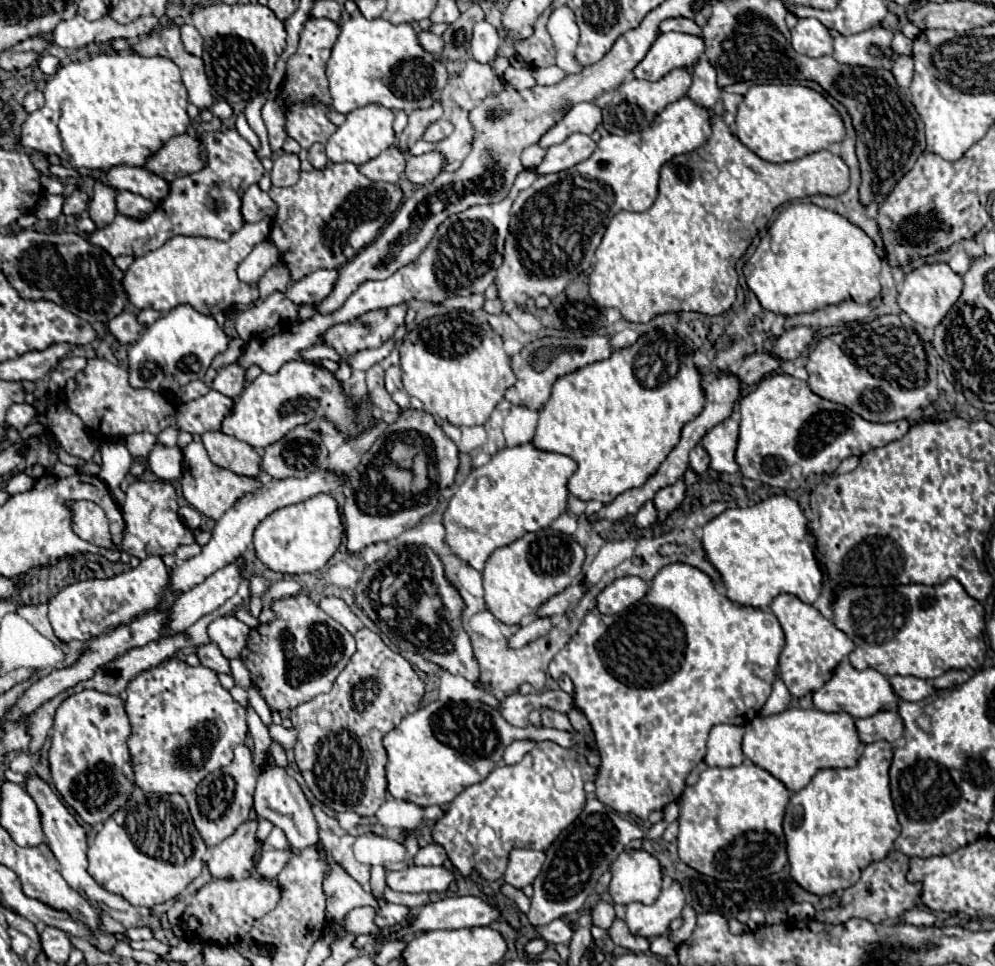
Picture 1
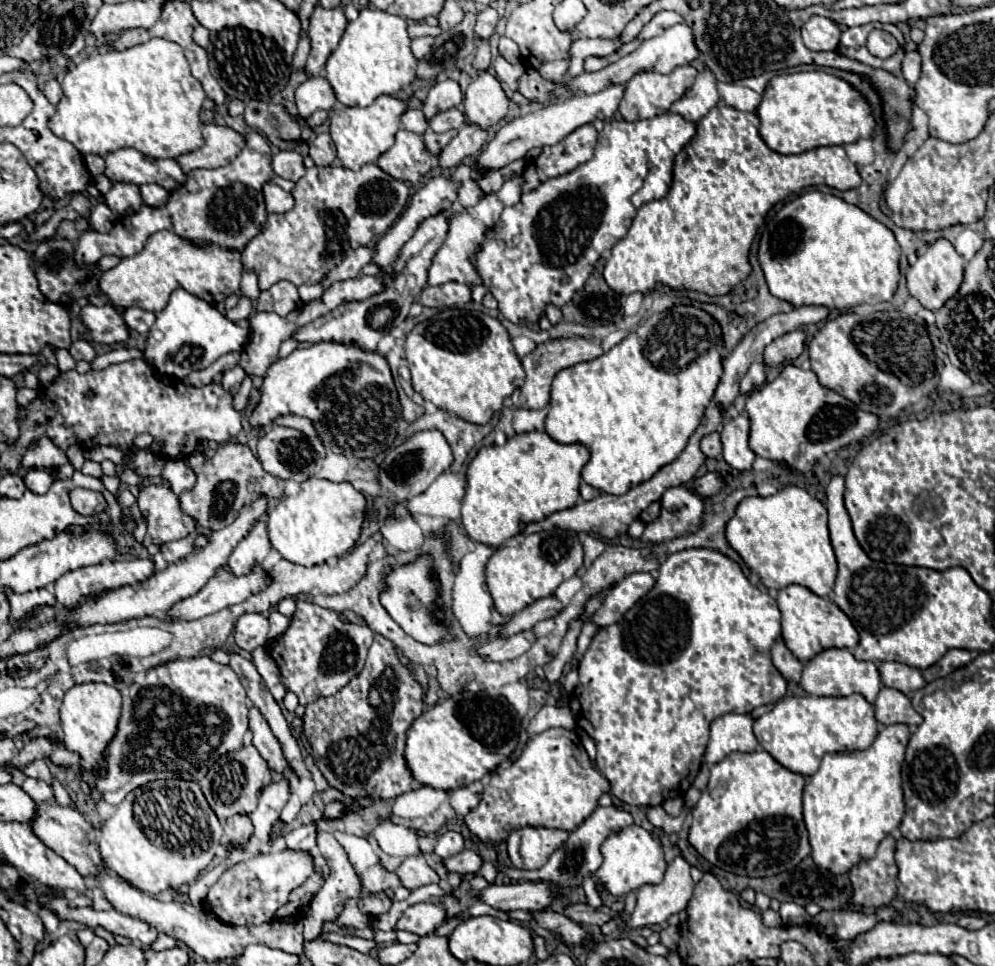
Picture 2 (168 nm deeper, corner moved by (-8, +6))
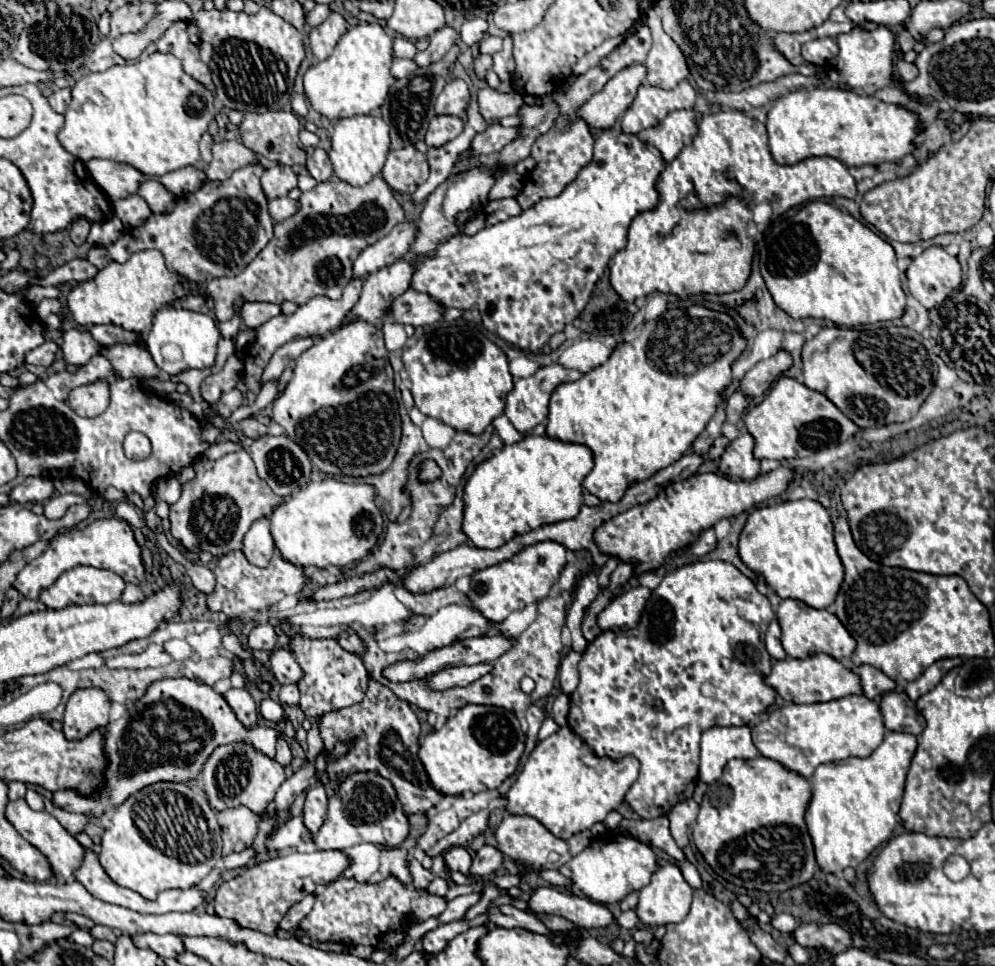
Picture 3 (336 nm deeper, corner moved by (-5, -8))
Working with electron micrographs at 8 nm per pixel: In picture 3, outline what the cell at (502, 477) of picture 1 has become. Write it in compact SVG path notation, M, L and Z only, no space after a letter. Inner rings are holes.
M527 435L519 443L505 445L497 455L477 465L473 475L467 479L463 493L463 503L465 503L463 533L475 547L495 549L511 541L517 535L517 531L531 531L547 523L573 519L583 505L581 481L591 469L593 469L593 455L591 449L585 445L563 443L557 439L549 439L545 435L543 437Z

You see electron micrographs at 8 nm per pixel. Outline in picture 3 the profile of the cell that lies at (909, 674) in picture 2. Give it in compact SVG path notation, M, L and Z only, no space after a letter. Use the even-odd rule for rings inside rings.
M871 665L855 667L855 673L861 677L865 697L869 697L869 699L877 699L879 695L883 695L887 691L895 691L895 687L897 687L897 683L893 679L889 679L883 671L879 671Z

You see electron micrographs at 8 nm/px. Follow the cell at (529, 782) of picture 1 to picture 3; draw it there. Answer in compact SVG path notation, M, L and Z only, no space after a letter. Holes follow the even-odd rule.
M561 727L555 735L537 743L525 761L517 781L507 791L507 813L529 815L537 819L559 839L569 839L575 833L591 829L605 815L617 809L631 783L637 779L639 761L625 757L621 761L599 759L569 727Z

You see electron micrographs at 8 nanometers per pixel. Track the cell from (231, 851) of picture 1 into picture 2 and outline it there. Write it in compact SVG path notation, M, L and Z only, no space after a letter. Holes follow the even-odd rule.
M288 779L274 781L262 791L262 797L260 797L260 803L258 803L256 811L250 813L250 819L254 823L254 835L248 841L248 845L244 847L244 851L248 851L248 853L266 851L266 847L270 843L272 825L280 817L280 811L286 805L288 797L290 797Z

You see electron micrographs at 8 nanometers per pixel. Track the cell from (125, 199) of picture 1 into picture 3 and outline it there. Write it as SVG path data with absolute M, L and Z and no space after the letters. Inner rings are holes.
M145 179L137 191L137 195L141 195L149 209L153 213L167 213L175 207L175 197L155 179Z

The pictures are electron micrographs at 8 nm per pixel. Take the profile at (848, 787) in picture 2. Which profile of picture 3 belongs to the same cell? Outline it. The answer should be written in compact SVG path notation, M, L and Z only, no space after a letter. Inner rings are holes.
M889 731L869 757L849 757L843 763L825 763L815 769L809 781L813 797L805 811L805 823L823 873L835 875L847 867L857 867L881 843L889 841L899 821L905 775L915 749L915 735Z

